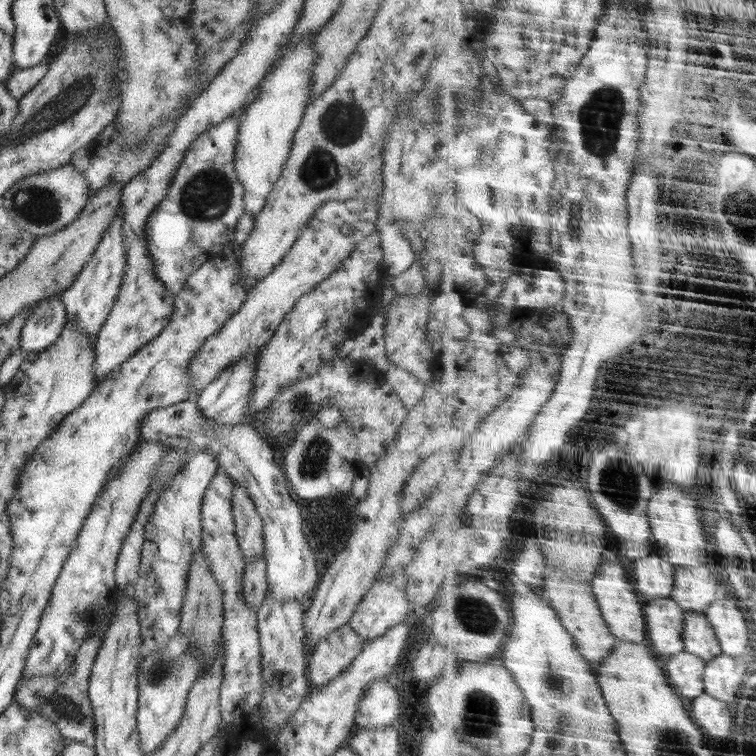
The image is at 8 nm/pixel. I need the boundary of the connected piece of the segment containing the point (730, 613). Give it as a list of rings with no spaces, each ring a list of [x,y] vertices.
[[[718,599],[708,607],[706,613],[720,637],[724,654],[742,657],[748,652],[750,628],[738,600]]]

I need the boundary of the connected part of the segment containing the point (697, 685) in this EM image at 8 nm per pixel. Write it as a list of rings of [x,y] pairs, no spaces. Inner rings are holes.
[[[688,651],[667,657],[665,661],[678,692],[691,700],[706,693],[705,672],[710,662]]]

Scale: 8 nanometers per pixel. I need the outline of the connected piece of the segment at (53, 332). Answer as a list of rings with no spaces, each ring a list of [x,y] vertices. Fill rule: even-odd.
[[[58,296],[38,301],[23,324],[21,350],[28,353],[46,350],[58,340],[67,319],[64,303]]]

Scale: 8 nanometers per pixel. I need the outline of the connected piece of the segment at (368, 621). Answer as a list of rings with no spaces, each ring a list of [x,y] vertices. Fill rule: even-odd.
[[[400,569],[397,573],[388,576],[383,581],[374,581],[371,584],[370,590],[361,598],[356,608],[357,611],[350,618],[349,625],[365,642],[381,637],[390,628],[403,623],[407,614],[413,610],[414,604],[409,601],[409,598],[406,598],[404,590],[406,580],[407,577],[404,570]]]

